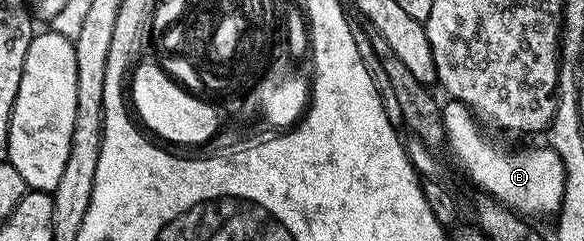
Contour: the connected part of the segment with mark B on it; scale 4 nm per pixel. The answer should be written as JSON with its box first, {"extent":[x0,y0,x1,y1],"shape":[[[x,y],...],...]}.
{"extent":[441,98,565,218],"shape":[[[452,98],[444,101],[441,117],[445,127],[445,144],[451,155],[457,159],[465,176],[486,196],[505,205],[522,218],[533,216],[556,217],[561,210],[565,189],[565,167],[548,146],[527,148],[519,152],[507,152],[493,140],[488,140],[477,125],[478,119],[463,102]]]}

